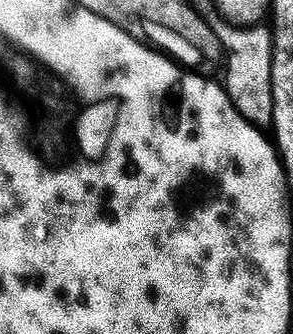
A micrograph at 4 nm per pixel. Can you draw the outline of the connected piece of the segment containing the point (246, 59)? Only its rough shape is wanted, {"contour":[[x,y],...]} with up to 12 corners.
{"contour":[[212,20],[227,71],[221,84],[241,116],[272,119],[268,24]]}

